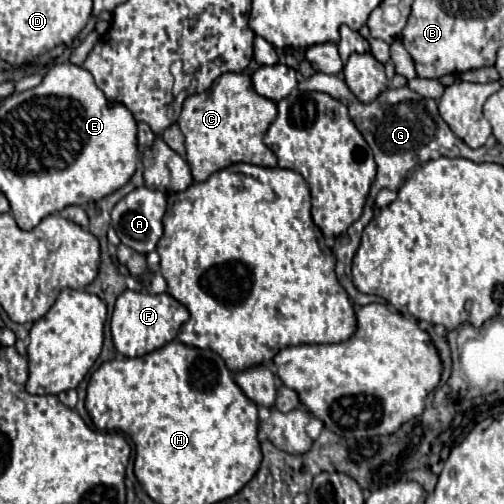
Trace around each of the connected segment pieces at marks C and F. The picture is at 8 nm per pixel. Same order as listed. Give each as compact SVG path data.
M224 73L214 85L184 101L178 125L186 137L186 161L196 183L206 181L212 173L232 163L252 163L260 167L276 167L276 155L264 145L262 135L276 119L276 103L254 93L250 77L242 73Z
M124 291L116 301L112 321L110 321L114 347L124 357L142 357L174 341L180 327L188 321L188 317L190 317L188 309L168 293L148 295L138 291Z

